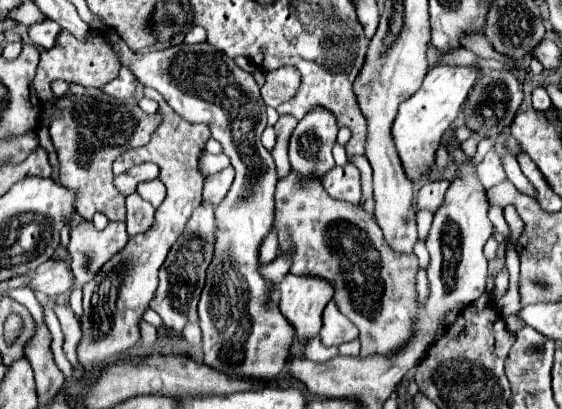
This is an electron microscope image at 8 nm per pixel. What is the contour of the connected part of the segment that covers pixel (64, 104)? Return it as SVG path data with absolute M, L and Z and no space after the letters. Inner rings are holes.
M68 93L62 99L42 103L41 125L48 127L52 145L60 155L60 183L68 189L76 189L80 195L76 199L76 213L84 221L92 221L96 211L106 213L110 221L124 221L126 197L122 197L112 183L112 163L126 149L142 147L150 141L160 125L160 113L148 115L134 103L112 105L90 95ZM44 115L48 117L44 119Z

